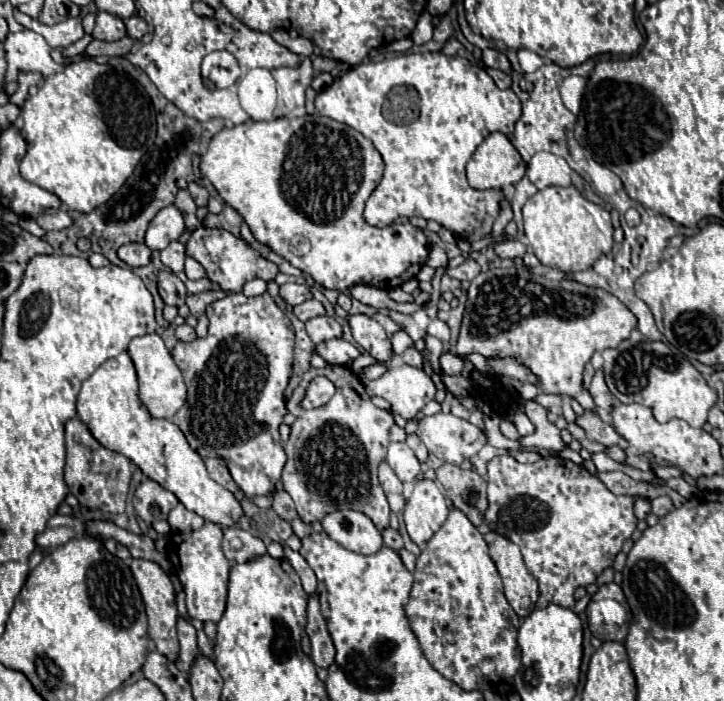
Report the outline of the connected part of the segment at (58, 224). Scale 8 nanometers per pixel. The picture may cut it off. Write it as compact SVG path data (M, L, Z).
M46 209L36 217L36 223L46 231L58 231L74 225L74 219L64 209Z

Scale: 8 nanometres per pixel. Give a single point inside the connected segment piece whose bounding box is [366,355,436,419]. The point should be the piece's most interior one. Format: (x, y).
(407, 389)

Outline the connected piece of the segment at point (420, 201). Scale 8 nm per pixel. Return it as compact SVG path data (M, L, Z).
M404 53L378 63L362 61L318 93L316 111L360 131L382 155L386 171L364 207L368 225L388 227L398 217L420 215L438 221L470 243L492 231L492 223L500 209L498 201L504 193L478 195L478 191L468 185L464 167L474 155L474 147L478 147L490 133L500 131L512 135L514 125L522 115L522 105L512 89L498 89L482 67L472 65L464 57L448 57L444 53Z

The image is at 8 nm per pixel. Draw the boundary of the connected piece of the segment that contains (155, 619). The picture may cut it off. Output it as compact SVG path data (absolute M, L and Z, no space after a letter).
M134 559L130 569L134 573L136 585L138 585L140 593L142 593L142 601L144 601L144 607L146 607L148 619L147 634L156 643L158 653L166 655L170 661L176 661L176 657L178 657L178 637L176 637L176 617L178 617L178 611L176 611L176 593L172 589L172 583L170 583L168 575L160 569L160 565L154 563L154 561Z

